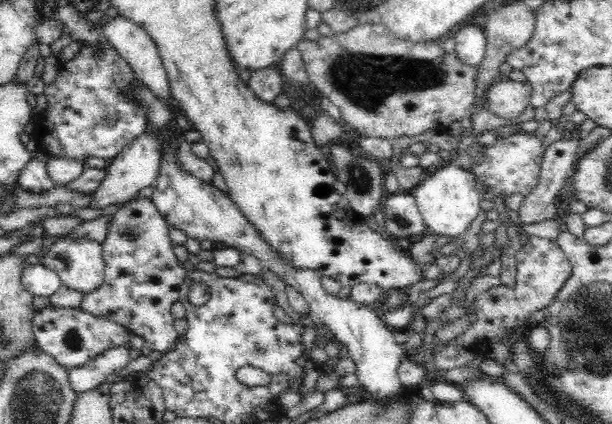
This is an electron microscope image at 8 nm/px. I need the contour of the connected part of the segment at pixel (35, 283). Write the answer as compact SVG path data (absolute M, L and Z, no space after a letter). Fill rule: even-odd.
M37 261L31 262L25 269L21 281L35 297L52 296L62 286L59 275Z

